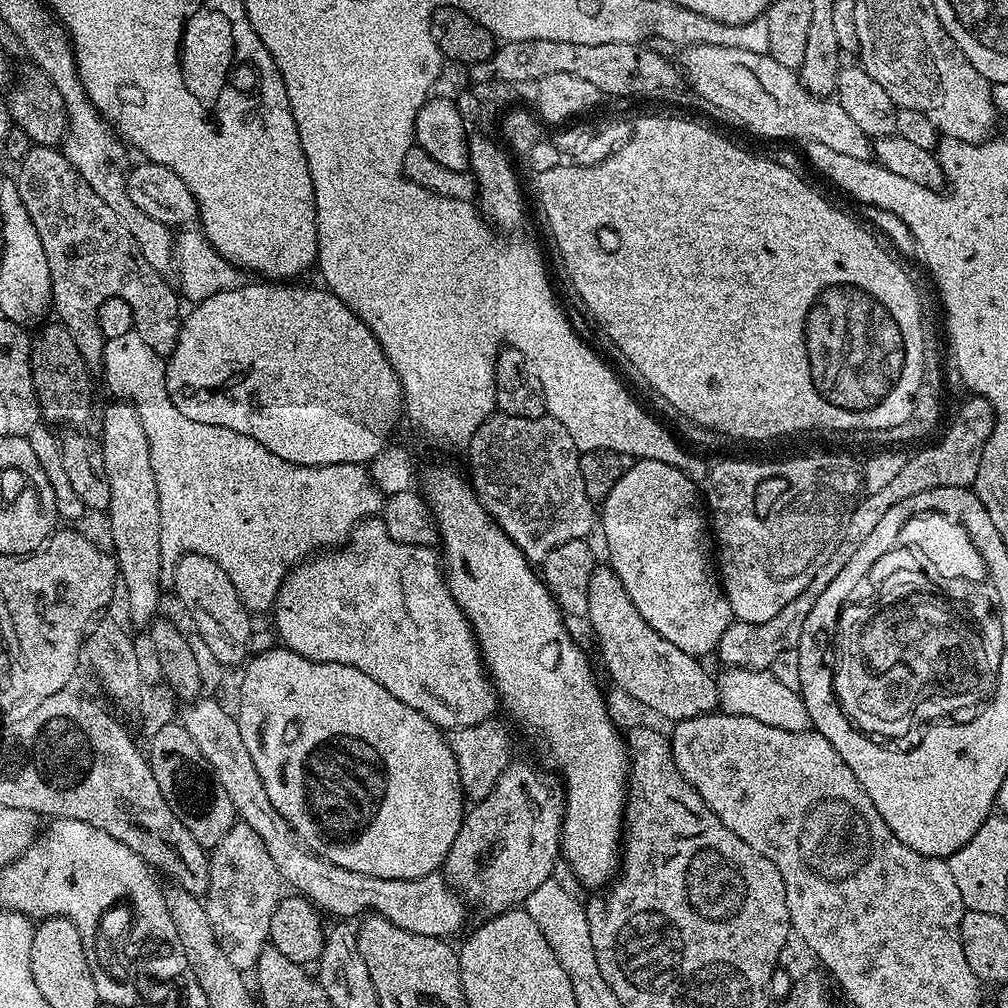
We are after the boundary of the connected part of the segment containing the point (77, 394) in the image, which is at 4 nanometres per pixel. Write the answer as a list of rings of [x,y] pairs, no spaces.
[[[59,322],[45,323],[40,333],[32,336],[32,377],[43,419],[49,425],[68,424],[69,429],[80,430],[92,416],[92,372],[77,343],[66,326]]]

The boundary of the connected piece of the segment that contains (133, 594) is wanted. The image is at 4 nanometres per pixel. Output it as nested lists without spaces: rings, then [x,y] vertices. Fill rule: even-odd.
[[[131,402],[112,404],[104,412],[104,433],[99,433],[102,458],[106,458],[106,474],[110,477],[110,506],[106,513],[116,557],[122,592],[128,595],[128,612],[141,626],[152,623],[160,608],[160,515],[158,486],[154,486],[154,470],[150,470],[150,445],[142,428],[138,410]]]

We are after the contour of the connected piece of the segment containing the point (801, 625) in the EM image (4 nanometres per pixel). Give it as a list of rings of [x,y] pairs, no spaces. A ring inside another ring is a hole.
[[[975,394],[969,395],[967,398],[969,400],[960,408],[960,416],[953,418],[952,425],[945,430],[944,437],[933,448],[924,448],[921,452],[914,453],[912,457],[909,455],[905,459],[902,470],[898,470],[898,474],[894,474],[894,479],[888,485],[882,486],[882,490],[868,492],[857,503],[842,530],[838,546],[834,546],[834,554],[830,554],[826,566],[822,566],[822,570],[818,570],[818,574],[814,574],[814,578],[810,578],[810,586],[806,586],[806,590],[802,590],[802,594],[798,594],[798,598],[794,598],[794,602],[782,606],[782,610],[778,610],[778,614],[774,614],[774,618],[770,618],[770,622],[747,624],[736,620],[728,627],[726,634],[722,634],[718,649],[721,665],[729,668],[771,669],[774,658],[778,658],[778,654],[782,654],[782,650],[796,647],[796,643],[802,638],[802,630],[808,626],[810,610],[814,610],[814,606],[820,595],[826,590],[826,586],[830,586],[830,582],[834,582],[834,578],[838,578],[842,566],[846,566],[846,562],[850,562],[854,550],[858,550],[858,546],[862,546],[862,542],[866,542],[866,538],[872,533],[874,526],[878,526],[878,521],[889,512],[890,506],[898,506],[898,502],[906,502],[906,498],[914,498],[914,494],[926,494],[926,490],[968,488],[975,485],[978,462],[982,462],[982,450],[994,430],[997,413],[992,408],[992,403],[986,398]]]

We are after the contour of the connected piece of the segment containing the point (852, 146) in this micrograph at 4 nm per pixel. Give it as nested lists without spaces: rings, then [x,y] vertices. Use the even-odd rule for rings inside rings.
[[[693,44],[685,47],[678,59],[683,75],[692,83],[692,88],[708,104],[713,104],[720,112],[733,116],[740,124],[745,124],[756,136],[765,136],[768,140],[800,140],[799,142],[822,142],[830,146],[840,156],[854,158],[864,162],[870,156],[870,137],[854,123],[850,114],[842,110],[835,99],[816,96],[800,81],[793,69],[782,66],[782,62],[774,62],[767,52],[753,54],[751,50],[738,50],[720,46],[702,46]]]

